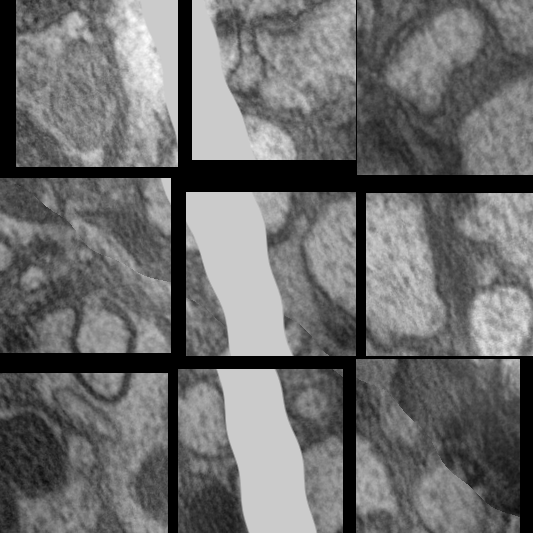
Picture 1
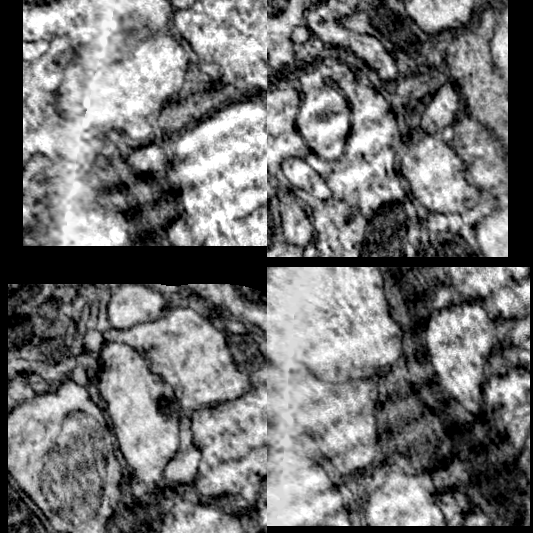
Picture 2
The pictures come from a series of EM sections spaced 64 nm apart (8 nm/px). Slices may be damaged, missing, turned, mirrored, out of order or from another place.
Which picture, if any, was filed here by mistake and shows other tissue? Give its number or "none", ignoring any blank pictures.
none

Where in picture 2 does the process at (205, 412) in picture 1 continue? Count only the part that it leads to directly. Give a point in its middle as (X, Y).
(436, 174)

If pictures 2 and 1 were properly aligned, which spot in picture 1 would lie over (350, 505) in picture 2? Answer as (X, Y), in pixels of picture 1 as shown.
(403, 490)

